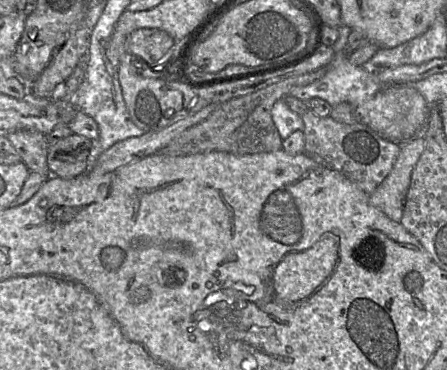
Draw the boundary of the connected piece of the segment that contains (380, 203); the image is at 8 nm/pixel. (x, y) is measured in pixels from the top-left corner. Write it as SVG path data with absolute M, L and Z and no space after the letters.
M414 139L401 146L389 175L369 195L370 203L391 220L400 222L412 171L425 148L425 139Z

